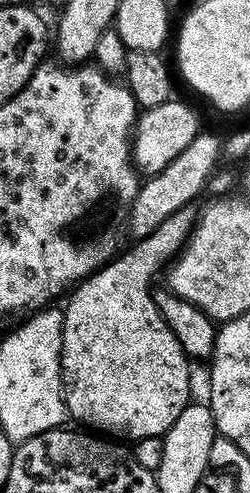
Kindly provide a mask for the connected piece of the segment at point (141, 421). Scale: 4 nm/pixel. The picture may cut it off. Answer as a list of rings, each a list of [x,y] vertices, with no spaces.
[[[196,203],[185,204],[179,210],[174,211],[173,214],[167,216],[156,230],[150,232],[149,235],[140,237],[129,250],[124,249],[115,257],[112,257],[106,264],[104,264],[98,271],[91,273],[86,279],[80,281],[73,289],[73,294],[70,296],[67,304],[64,305],[63,324],[62,324],[62,384],[63,396],[67,406],[68,415],[83,423],[80,425],[102,430],[106,435],[130,441],[137,441],[143,437],[162,436],[167,432],[169,426],[177,420],[181,411],[187,408],[190,401],[189,388],[189,366],[191,366],[190,359],[181,346],[180,342],[173,334],[171,328],[162,318],[156,304],[154,304],[153,293],[151,291],[151,280],[155,274],[164,266],[164,268],[181,252],[187,243],[187,239],[191,234],[192,229],[199,217],[199,208]]]

